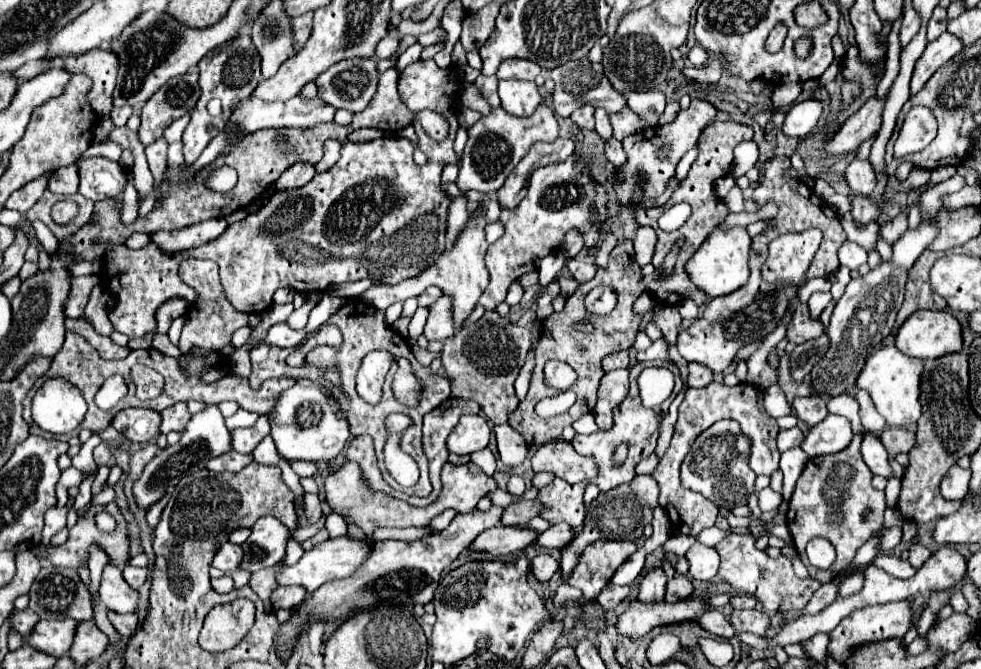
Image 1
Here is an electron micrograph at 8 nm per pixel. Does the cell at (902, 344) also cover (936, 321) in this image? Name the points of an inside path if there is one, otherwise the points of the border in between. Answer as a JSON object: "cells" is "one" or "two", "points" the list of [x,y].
{"cells":"one","points":[[922,326]]}

